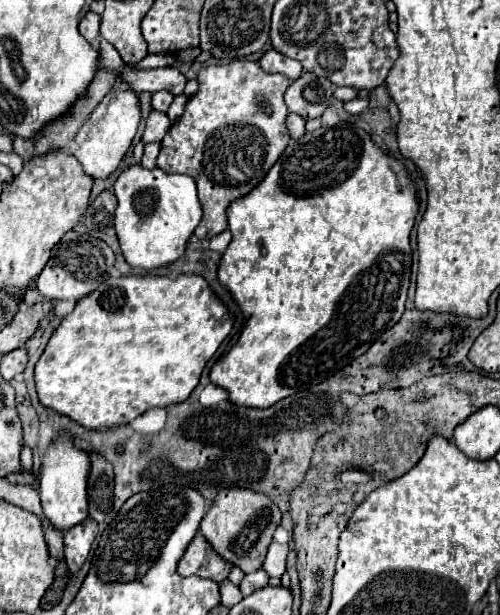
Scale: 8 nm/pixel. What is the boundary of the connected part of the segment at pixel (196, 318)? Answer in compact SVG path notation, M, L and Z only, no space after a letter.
M149 274L149 276L121 276L117 280L107 278L91 294L87 294L83 300L79 300L75 310L67 318L63 318L59 328L53 332L43 356L39 358L39 362L35 366L35 382L37 382L39 400L43 406L53 408L59 414L65 414L65 416L73 418L75 422L79 422L81 426L93 428L93 430L109 428L113 424L129 424L131 420L135 420L137 416L141 416L143 412L147 412L149 408L155 408L155 406L167 408L171 404L179 404L179 402L187 400L191 396L191 392L197 388L205 364L217 352L221 342L229 336L229 332L233 328L233 320L227 320L227 318L233 318L231 310L215 296L215 292L209 288L209 284L203 276L179 274L177 278L169 278L169 276L151 276Z

